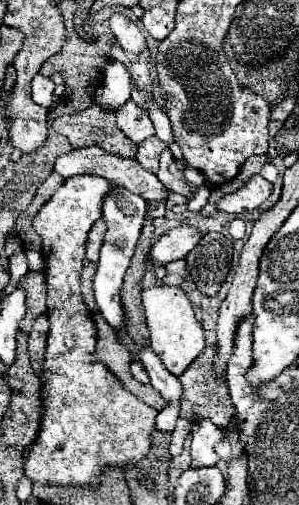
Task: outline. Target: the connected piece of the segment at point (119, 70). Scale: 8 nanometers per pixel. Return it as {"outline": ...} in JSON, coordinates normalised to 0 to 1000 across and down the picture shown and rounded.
{"outline":[[[365,119],[351,135],[351,158],[344,174],[324,174],[311,186],[311,198],[344,218],[391,218],[398,206],[418,206],[418,198],[438,194],[438,150],[418,139],[418,131],[391,119]]]}

